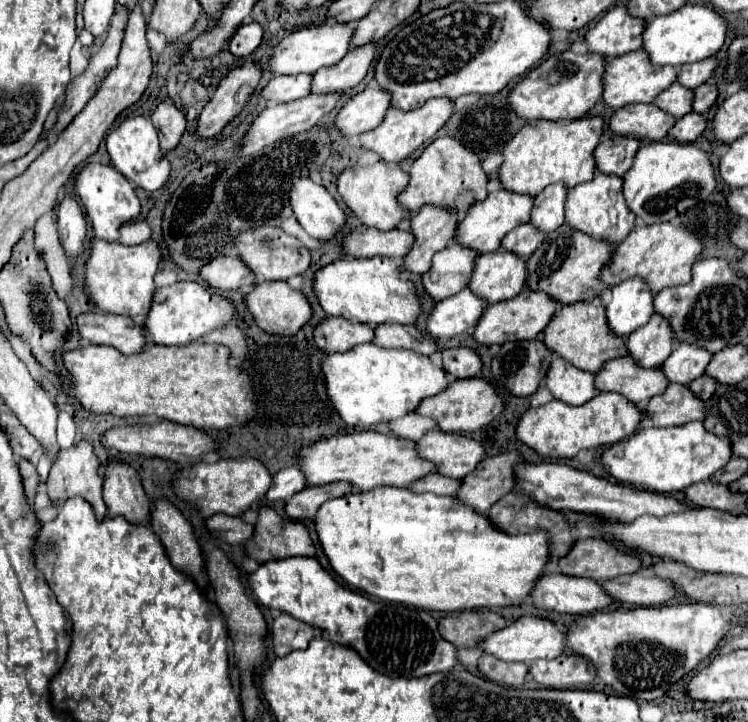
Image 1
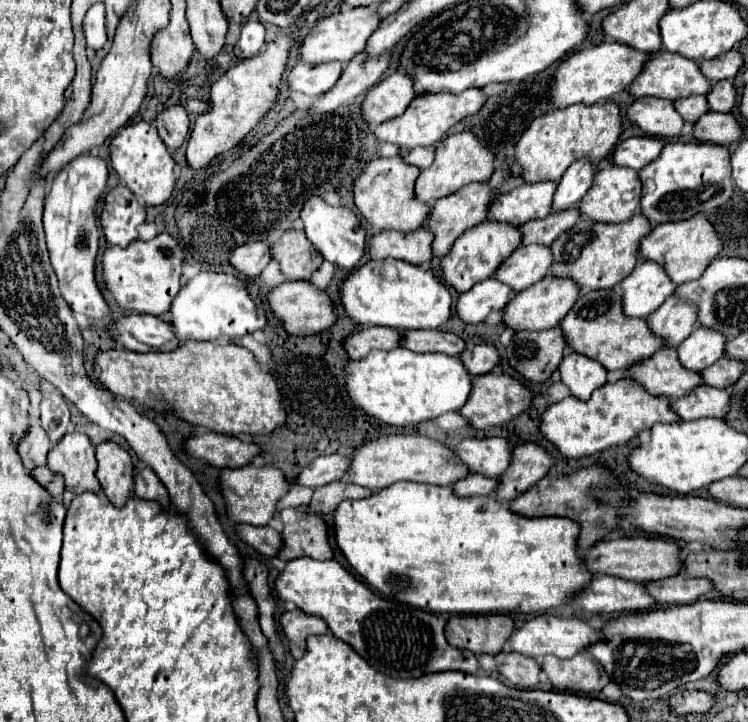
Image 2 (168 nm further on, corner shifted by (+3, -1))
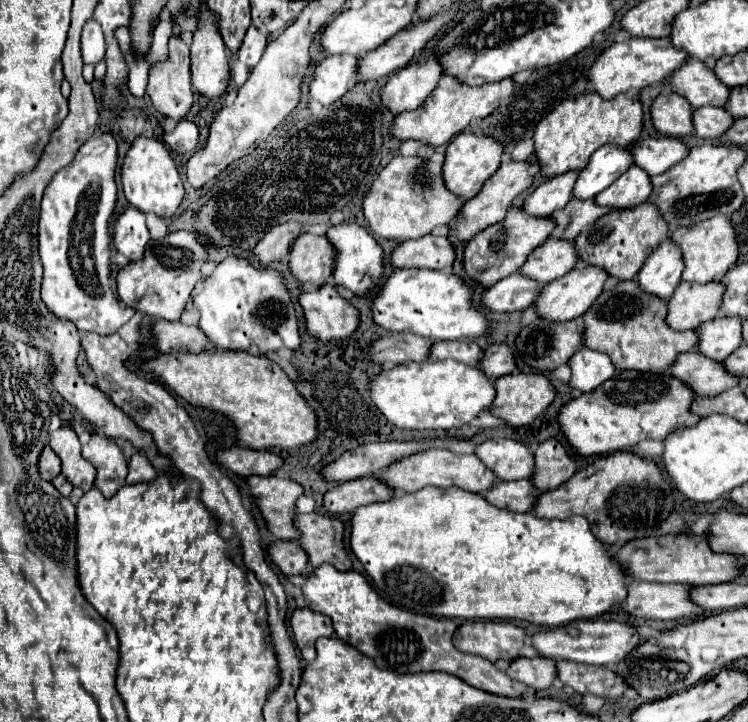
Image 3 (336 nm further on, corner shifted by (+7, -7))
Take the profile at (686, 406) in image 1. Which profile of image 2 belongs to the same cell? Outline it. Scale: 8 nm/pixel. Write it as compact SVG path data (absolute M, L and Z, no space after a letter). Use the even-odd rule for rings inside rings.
M697 386L689 394L673 400L671 408L683 422L697 418L723 418L725 410L729 410L729 392Z

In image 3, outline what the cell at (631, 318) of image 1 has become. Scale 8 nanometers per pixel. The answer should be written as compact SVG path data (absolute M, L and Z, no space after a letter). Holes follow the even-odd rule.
M665 238L645 260L637 278L645 292L669 300L669 296L675 292L675 286L681 282L683 268L685 264L681 248L677 248L671 238Z

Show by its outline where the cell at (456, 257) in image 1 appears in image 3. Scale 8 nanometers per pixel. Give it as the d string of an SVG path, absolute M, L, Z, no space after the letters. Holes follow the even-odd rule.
M521 208L511 210L503 222L489 226L469 240L463 260L465 272L469 274L469 278L481 282L483 286L493 286L499 280L515 274L525 264L529 254L551 236L553 228L555 226L547 216L531 216Z

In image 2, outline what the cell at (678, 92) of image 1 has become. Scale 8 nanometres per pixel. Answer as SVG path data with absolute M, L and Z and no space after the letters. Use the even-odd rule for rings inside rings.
M687 96L687 98L677 98L673 102L675 110L683 116L685 122L697 122L701 114L707 112L707 102L705 96Z

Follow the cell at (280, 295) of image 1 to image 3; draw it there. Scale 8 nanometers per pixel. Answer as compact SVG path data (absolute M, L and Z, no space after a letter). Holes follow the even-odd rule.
M333 284L301 294L299 304L305 310L307 332L319 340L349 338L359 326L359 310L347 302Z

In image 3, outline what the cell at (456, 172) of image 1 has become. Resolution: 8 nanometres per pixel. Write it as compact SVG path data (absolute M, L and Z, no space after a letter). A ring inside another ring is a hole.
M471 132L459 134L455 140L449 142L447 154L445 154L443 176L445 176L447 188L451 192L455 192L457 196L461 196L463 200L477 196L479 190L483 188L485 180L497 172L497 168L501 164L501 154L503 154L503 144L493 136L477 136Z

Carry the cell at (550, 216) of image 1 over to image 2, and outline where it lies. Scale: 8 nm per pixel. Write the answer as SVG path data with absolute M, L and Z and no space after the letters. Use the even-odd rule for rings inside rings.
M577 160L569 170L563 174L563 178L557 184L557 190L553 194L553 210L567 210L573 208L583 194L589 190L593 178L593 166L589 160Z

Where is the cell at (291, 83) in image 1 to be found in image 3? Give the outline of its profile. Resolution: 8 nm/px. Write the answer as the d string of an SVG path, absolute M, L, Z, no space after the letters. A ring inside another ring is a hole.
M327 56L315 70L315 78L309 86L311 98L325 106L337 102L357 84L357 56Z

